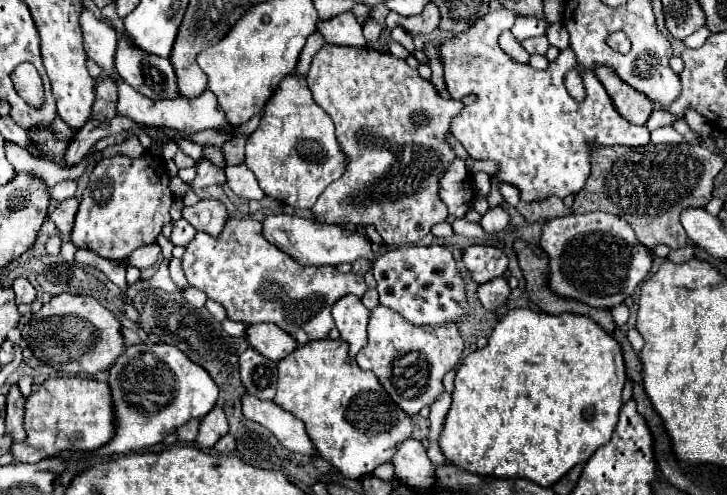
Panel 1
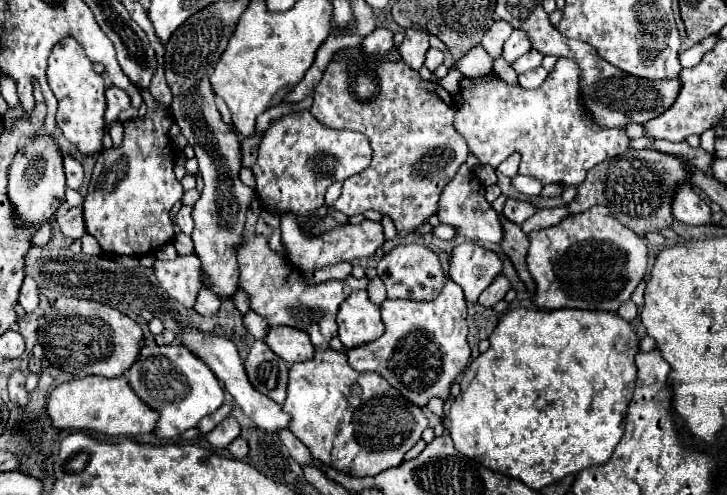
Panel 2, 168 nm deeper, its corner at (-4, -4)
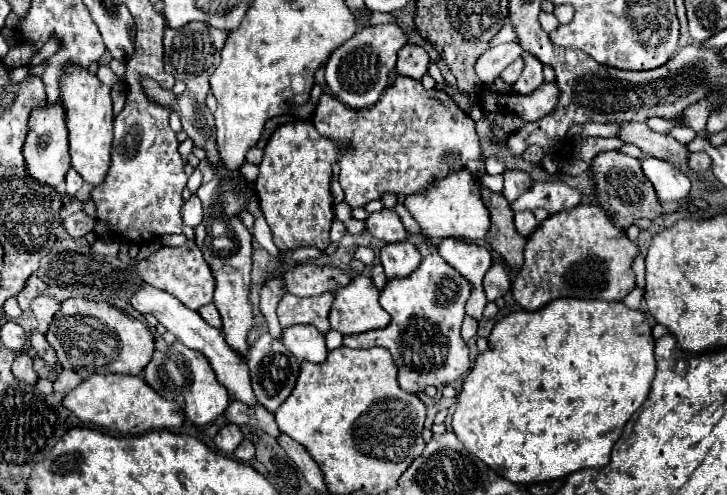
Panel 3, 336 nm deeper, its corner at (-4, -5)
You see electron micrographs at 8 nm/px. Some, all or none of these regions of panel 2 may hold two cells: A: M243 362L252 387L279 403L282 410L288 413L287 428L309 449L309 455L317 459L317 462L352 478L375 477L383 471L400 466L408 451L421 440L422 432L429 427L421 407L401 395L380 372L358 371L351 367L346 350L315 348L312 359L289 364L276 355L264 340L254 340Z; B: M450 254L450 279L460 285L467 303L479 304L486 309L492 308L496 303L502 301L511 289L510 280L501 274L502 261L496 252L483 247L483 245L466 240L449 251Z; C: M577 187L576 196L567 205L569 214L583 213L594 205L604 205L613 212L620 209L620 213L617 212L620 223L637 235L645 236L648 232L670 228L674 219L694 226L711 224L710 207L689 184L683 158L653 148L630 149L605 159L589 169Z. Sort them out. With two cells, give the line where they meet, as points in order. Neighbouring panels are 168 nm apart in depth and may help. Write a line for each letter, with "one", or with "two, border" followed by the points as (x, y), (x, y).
A: two, border (291, 364), (288, 369), (286, 395), (282, 405)
B: two, border (500, 274), (479, 294), (479, 303)
C: two, border (688, 182), (683, 181), (673, 192), (670, 205), (671, 214), (674, 218)

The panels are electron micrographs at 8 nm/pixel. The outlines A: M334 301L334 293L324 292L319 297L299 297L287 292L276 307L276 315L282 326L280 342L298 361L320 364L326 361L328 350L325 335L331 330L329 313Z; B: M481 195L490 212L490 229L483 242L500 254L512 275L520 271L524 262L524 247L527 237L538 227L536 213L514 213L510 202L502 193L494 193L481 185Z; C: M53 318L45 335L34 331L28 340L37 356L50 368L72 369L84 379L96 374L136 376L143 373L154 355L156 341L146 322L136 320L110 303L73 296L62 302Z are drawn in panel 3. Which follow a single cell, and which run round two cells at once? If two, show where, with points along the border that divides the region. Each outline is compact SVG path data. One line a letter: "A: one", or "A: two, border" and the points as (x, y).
A: two, border (283, 329), (286, 326), (295, 324), (309, 324), (315, 326), (324, 335)
B: two, border (515, 213), (513, 216), (515, 229), (526, 237)
C: two, border (45, 335), (45, 340), (53, 350), (59, 365)

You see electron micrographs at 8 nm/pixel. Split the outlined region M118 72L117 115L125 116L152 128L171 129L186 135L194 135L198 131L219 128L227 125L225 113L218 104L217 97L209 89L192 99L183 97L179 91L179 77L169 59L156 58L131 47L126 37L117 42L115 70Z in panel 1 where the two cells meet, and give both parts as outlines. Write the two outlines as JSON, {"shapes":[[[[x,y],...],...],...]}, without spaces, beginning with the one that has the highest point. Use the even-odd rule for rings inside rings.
{"shapes":[[[[126,37],[117,42],[115,70],[132,90],[152,102],[181,99],[179,77],[169,59],[156,58],[131,47]]],[[[116,79],[118,102],[117,115],[125,116],[136,121],[136,124],[143,124],[152,128],[171,129],[172,131],[180,131],[186,135],[194,135],[198,131],[206,129],[219,128],[227,125],[225,113],[218,104],[217,97],[209,89],[204,90],[201,95],[197,95],[192,99],[185,97],[181,99],[168,100],[163,99],[159,102],[152,102],[151,99],[144,98],[144,95],[132,90],[124,80]]]]}

